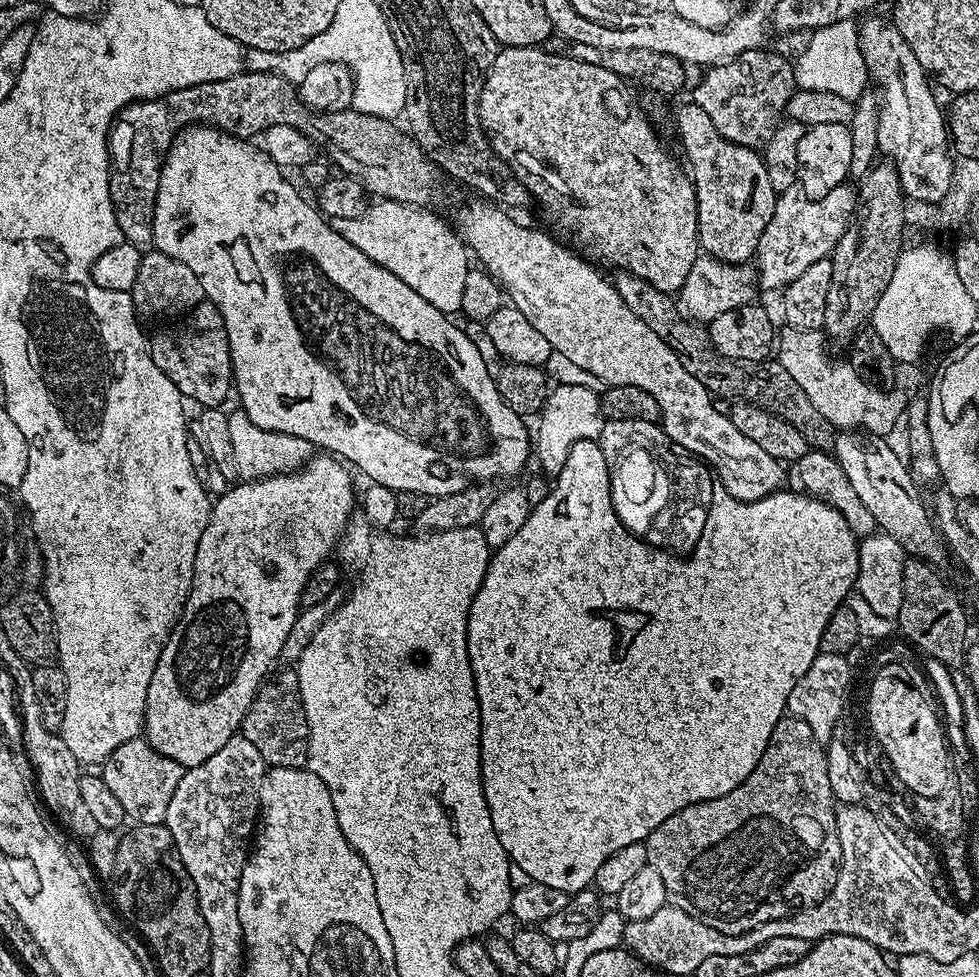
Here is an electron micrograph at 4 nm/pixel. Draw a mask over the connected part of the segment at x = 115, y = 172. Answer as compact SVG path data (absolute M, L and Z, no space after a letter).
M237 71L230 78L190 86L182 90L168 92L157 100L137 100L128 104L116 117L111 132L108 133L108 181L110 182L110 202L116 206L116 221L120 235L135 248L148 250L152 243L152 219L158 194L160 171L172 140L181 128L189 126L211 126L222 132L231 132L241 138L256 138L272 126L288 126L308 130L314 119L313 113L300 99L297 85L273 72Z

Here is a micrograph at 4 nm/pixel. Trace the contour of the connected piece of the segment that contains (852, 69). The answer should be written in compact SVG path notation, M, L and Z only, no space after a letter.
M840 20L830 26L815 29L799 60L795 61L796 82L799 89L832 93L856 101L865 93L870 77L859 42L859 27L851 20Z

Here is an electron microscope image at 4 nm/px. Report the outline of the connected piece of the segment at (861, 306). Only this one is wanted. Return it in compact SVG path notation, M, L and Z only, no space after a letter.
M888 162L877 163L867 176L863 177L861 184L864 185L859 186L858 196L861 201L868 200L868 205L864 208L864 217L860 220L856 240L851 240L852 236L848 234L843 236L830 255L832 277L830 294L826 294L823 331L831 339L833 336L834 339L844 342L851 341L852 337L871 321L874 306L878 306L878 298L882 298L886 286L890 283L894 266L898 266L898 258L906 244L906 197L896 169Z

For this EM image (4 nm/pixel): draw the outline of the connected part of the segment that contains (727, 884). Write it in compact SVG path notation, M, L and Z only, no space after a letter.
M784 715L774 726L774 734L770 734L770 742L766 750L762 750L762 758L758 758L758 766L750 770L750 778L742 782L730 794L722 794L722 798L714 798L706 802L698 802L678 810L678 814L670 814L662 826L658 826L647 840L643 841L648 851L648 863L662 877L662 883L666 886L668 904L673 908L681 908L690 913L694 918L706 922L714 930L724 932L728 936L743 936L758 930L766 922L781 920L784 916L791 916L793 912L807 910L828 897L832 887L836 885L836 879L840 873L840 844L838 830L836 829L836 809L830 788L829 775L827 773L827 754L825 745L797 716Z

